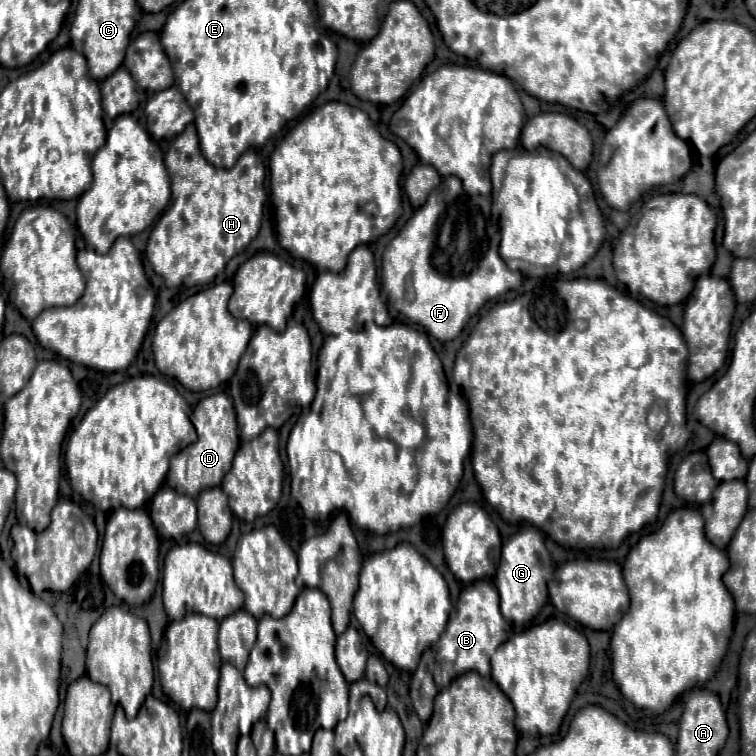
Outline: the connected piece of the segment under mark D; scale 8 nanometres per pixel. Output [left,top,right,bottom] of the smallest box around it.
[166,392,240,498]

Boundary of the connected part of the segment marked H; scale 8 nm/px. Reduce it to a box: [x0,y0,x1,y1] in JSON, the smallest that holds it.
[146,124,266,288]

